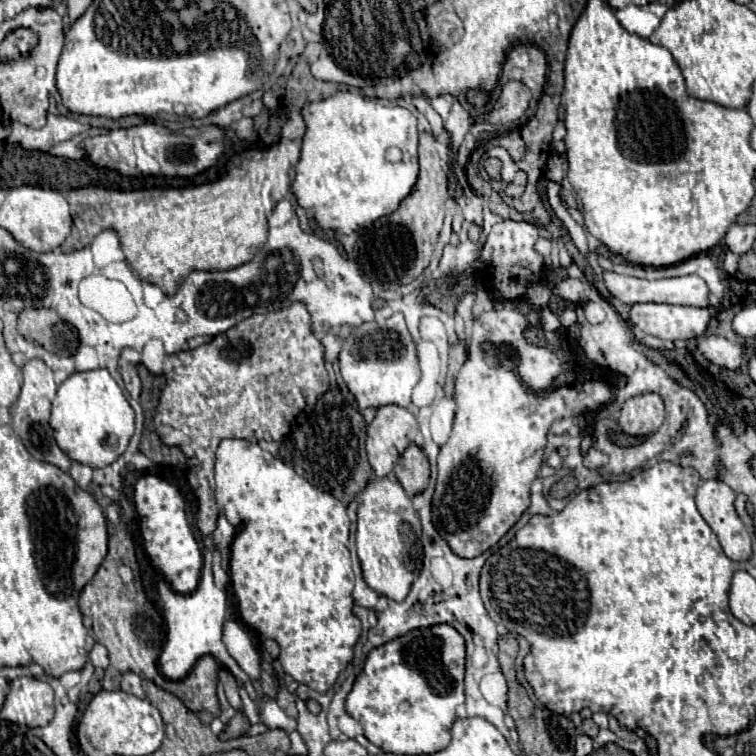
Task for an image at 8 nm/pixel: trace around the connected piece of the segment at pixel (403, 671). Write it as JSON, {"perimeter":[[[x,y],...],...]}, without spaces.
{"perimeter":[[[450,625],[414,629],[386,645],[372,649],[354,689],[346,697],[346,711],[356,719],[370,743],[396,755],[424,755],[442,751],[450,743],[450,727],[456,721],[456,707],[464,703],[464,639]]]}

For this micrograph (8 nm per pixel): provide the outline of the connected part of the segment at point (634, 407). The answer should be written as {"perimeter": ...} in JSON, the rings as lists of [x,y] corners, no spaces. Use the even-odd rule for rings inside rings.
{"perimeter":[[[644,393],[628,399],[618,419],[626,435],[644,437],[656,433],[664,421],[664,403],[656,393]]]}

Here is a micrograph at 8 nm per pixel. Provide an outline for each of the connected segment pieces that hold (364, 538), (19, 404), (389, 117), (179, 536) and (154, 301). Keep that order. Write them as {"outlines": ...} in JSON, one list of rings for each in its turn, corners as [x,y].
{"outlines":[[[[386,479],[366,485],[357,510],[356,549],[362,565],[362,577],[370,589],[392,601],[404,601],[414,579],[422,569],[422,527],[406,491]]],[[[32,359],[32,361],[28,361],[28,363],[22,367],[22,373],[24,373],[22,391],[20,391],[18,401],[12,405],[12,427],[14,427],[14,433],[22,439],[24,447],[28,449],[28,453],[30,453],[34,459],[52,463],[52,465],[60,467],[62,471],[68,471],[72,461],[70,461],[68,455],[56,445],[56,441],[54,441],[54,431],[52,431],[52,427],[50,427],[50,423],[48,423],[48,419],[50,419],[50,393],[48,393],[48,387],[52,385],[52,393],[56,391],[56,383],[54,383],[54,379],[52,379],[52,369],[48,369],[42,359]]],[[[338,91],[332,97],[306,105],[302,109],[302,117],[306,133],[291,192],[300,207],[312,211],[322,229],[338,233],[360,231],[372,225],[372,221],[394,213],[400,201],[410,195],[418,179],[418,119],[408,109],[398,105],[380,105],[358,93]]],[[[142,475],[134,485],[134,507],[140,519],[144,547],[152,559],[152,565],[162,571],[176,593],[192,593],[200,581],[202,553],[190,525],[186,523],[184,497],[180,489],[154,475]]],[[[141,279],[141,281],[143,282],[143,286],[139,288],[138,293],[142,291],[144,305],[149,309],[156,309],[168,295],[166,295],[157,285],[152,285],[152,283],[143,281],[143,279]]]]}

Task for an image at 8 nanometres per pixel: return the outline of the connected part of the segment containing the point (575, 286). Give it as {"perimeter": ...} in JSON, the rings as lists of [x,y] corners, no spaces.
{"perimeter":[[[568,277],[568,279],[564,279],[560,285],[556,285],[554,293],[560,295],[562,299],[572,301],[572,303],[578,303],[580,299],[586,297],[586,295],[584,295],[584,285],[582,285],[582,281],[580,281],[580,279],[572,279],[572,277]]]}

